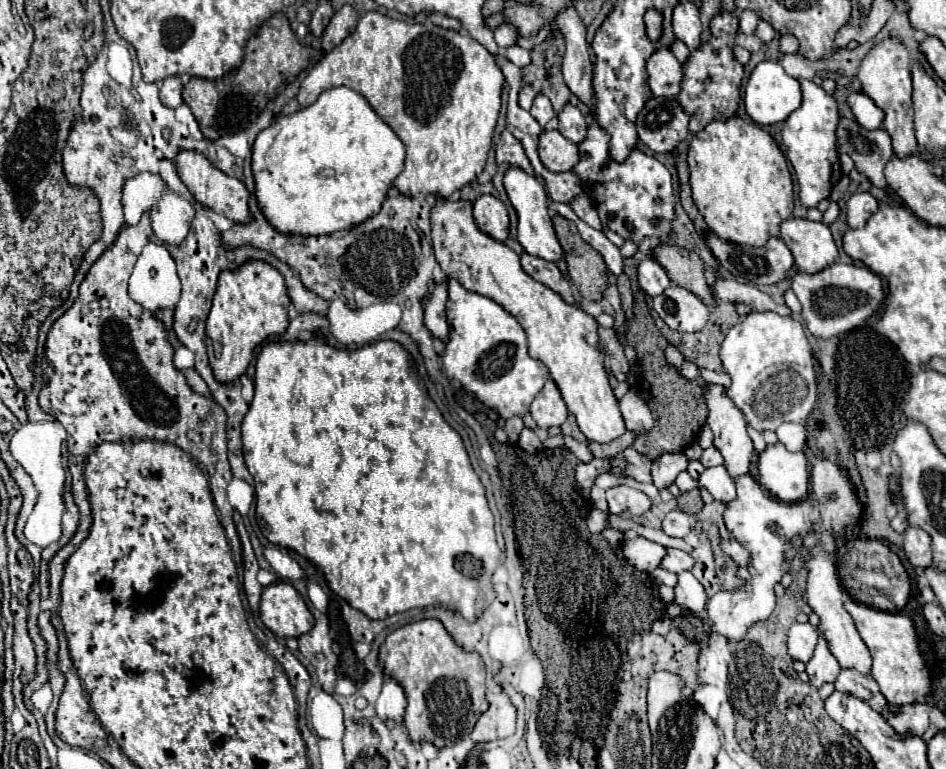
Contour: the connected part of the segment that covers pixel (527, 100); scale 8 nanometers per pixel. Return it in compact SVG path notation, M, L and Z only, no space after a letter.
M525 83L525 85L521 87L521 91L519 91L519 107L521 107L521 109L531 109L531 103L533 103L533 97L535 97L535 95L537 95L535 87L529 85L529 83Z

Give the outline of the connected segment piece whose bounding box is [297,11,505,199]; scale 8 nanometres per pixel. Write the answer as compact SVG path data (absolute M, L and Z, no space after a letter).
M369 11L359 17L357 29L309 71L299 87L297 101L303 107L309 107L327 89L339 85L351 87L367 99L375 113L405 145L405 169L393 181L393 187L407 197L429 195L435 199L449 199L453 191L459 191L463 185L477 179L485 167L501 107L503 83L505 77L495 65L493 55L473 37L437 27L433 23L407 23L377 11Z

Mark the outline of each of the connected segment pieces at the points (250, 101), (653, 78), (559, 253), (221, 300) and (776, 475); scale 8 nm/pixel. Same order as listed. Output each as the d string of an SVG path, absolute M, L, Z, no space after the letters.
M275 13L247 41L243 63L237 69L233 69L219 81L191 77L191 81L183 87L183 101L193 111L203 137L217 141L225 135L237 133L237 115L239 131L245 131L259 117L263 107L271 103L281 89L285 89L303 69L311 65L311 59L317 61L317 51L303 47L293 35L287 17L283 13Z
M667 47L657 49L647 59L645 71L647 71L647 85L653 97L675 97L679 93L681 63Z
M513 165L513 167L507 169L507 173L503 177L503 185L505 185L507 197L509 197L511 205L517 211L517 217L519 217L517 241L521 243L521 247L529 255L535 255L535 257L541 257L541 259L547 259L547 261L561 259L563 257L563 249L561 249L561 245L557 241L557 235L555 235L553 225L551 225L551 217L547 213L547 193L545 193L543 183L535 175L529 175L521 167Z
M249 261L237 271L219 275L211 317L207 317L207 353L213 375L219 383L235 383L247 373L253 349L267 337L283 335L289 327L289 295L281 273L263 261Z
M781 443L767 447L759 455L759 483L785 503L805 497L809 487L805 453L789 453Z

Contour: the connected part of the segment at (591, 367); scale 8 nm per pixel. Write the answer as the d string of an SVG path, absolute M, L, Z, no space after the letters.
M439 201L431 211L431 233L433 251L445 275L449 279L457 279L465 289L497 301L521 323L527 333L529 355L545 363L583 435L597 443L611 443L619 439L627 427L619 411L619 401L609 385L605 349L599 345L597 321L585 311L567 305L555 291L529 277L521 269L519 255L513 249L481 233L475 227L471 203Z

